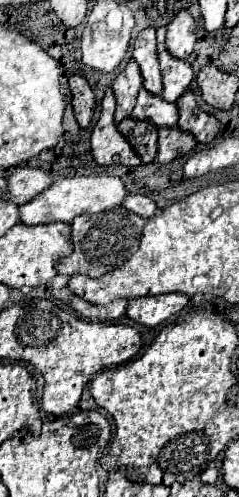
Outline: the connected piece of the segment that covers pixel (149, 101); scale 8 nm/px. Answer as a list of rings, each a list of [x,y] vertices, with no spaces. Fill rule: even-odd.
[[[147,89],[139,91],[137,105],[135,105],[131,117],[149,119],[157,127],[163,127],[163,125],[173,127],[173,125],[177,125],[177,119],[179,119],[175,103],[167,103],[163,99],[163,95],[153,95]]]

